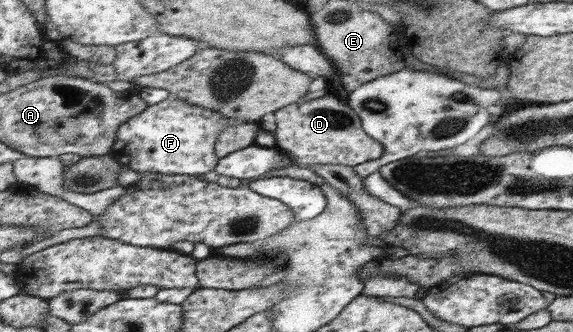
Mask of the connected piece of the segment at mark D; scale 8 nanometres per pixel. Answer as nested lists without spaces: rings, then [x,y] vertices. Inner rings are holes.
[[[331,94],[311,100],[299,100],[273,113],[275,118],[275,147],[288,151],[297,158],[297,165],[343,165],[354,167],[362,162],[375,160],[384,153],[384,146],[377,139],[361,130],[360,116],[350,106]]]

